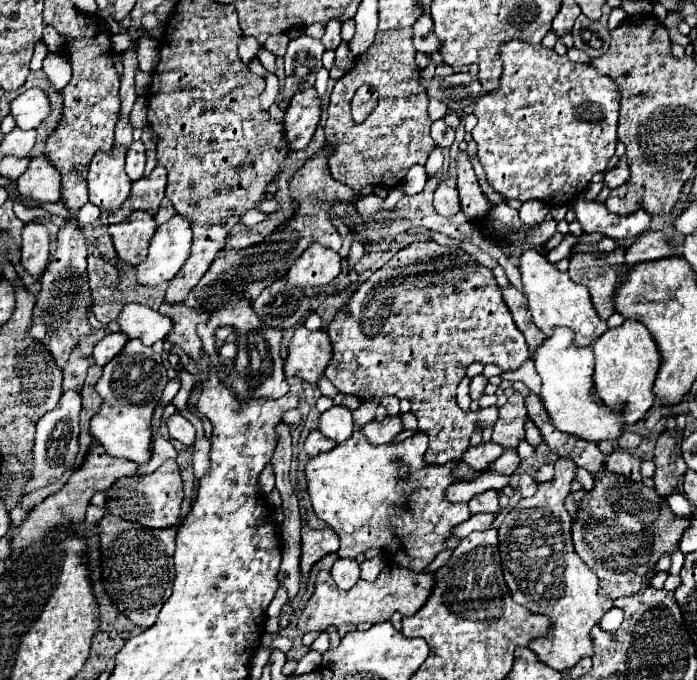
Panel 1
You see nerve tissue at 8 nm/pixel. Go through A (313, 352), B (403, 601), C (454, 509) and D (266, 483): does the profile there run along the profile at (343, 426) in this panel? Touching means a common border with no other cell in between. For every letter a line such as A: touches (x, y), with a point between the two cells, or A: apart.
A: apart
B: apart
C: touches (351, 432)
D: apart

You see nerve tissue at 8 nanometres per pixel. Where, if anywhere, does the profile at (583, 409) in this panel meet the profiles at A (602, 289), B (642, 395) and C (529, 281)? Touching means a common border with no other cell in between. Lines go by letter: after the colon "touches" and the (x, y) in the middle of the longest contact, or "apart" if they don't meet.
A: apart
B: touches (593, 366)
C: touches (572, 332)

